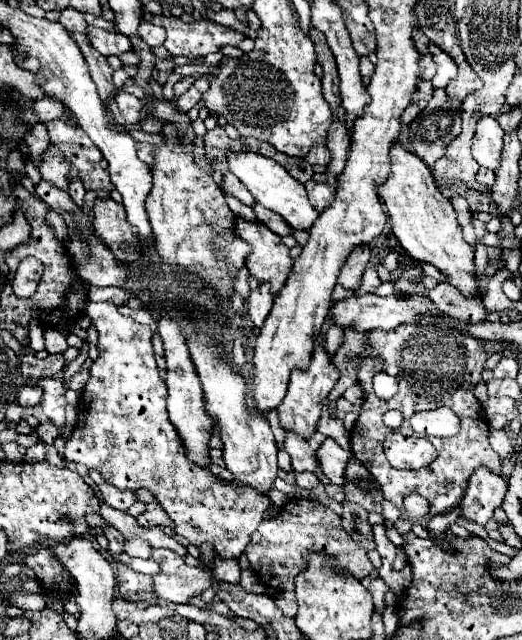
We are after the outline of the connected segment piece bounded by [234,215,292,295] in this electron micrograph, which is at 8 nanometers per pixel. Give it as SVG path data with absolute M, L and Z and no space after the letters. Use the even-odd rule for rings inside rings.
M238 215L234 231L252 247L250 257L246 257L250 275L256 277L258 283L270 283L272 295L276 295L292 269L288 247L282 243L280 235L272 233L266 225L246 221Z

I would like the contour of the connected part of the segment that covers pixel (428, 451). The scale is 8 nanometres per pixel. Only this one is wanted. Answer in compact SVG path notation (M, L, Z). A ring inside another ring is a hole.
M388 433L384 441L384 455L396 469L420 469L436 457L436 449L428 439L404 437L402 433Z

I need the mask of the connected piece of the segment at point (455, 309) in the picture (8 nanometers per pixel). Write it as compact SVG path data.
M438 283L432 291L430 291L430 299L432 303L442 309L442 313L458 319L458 321L484 321L486 319L486 309L480 301L476 299L466 299L458 293L458 289L454 289L452 285L446 283Z

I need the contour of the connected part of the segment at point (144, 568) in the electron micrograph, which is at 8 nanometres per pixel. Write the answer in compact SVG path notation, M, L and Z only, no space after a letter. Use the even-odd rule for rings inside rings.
M126 553L116 557L120 563L124 563L126 567L130 567L136 573L146 573L146 575L156 575L160 571L160 565L154 559L132 559Z

